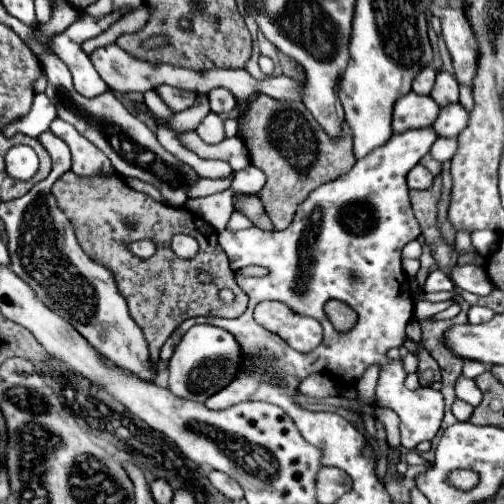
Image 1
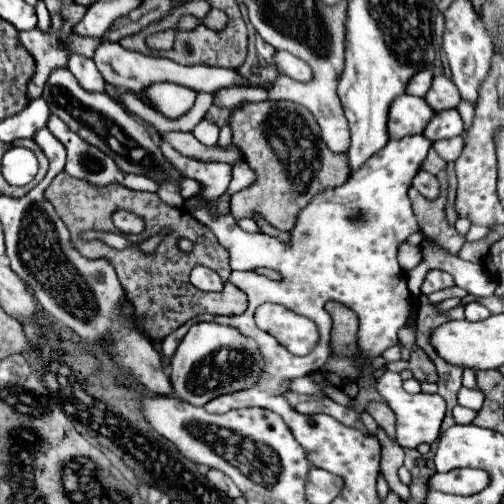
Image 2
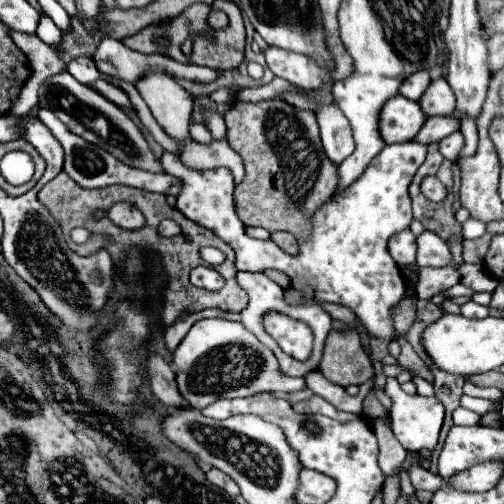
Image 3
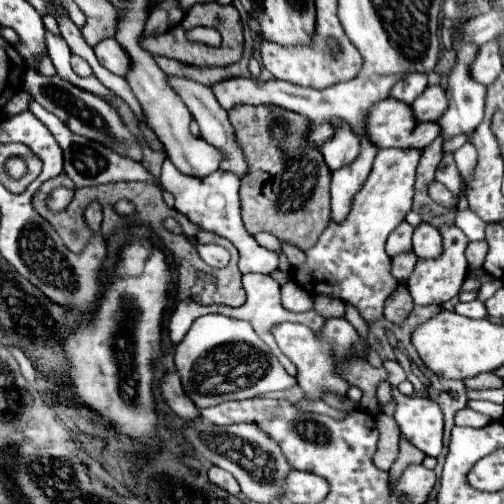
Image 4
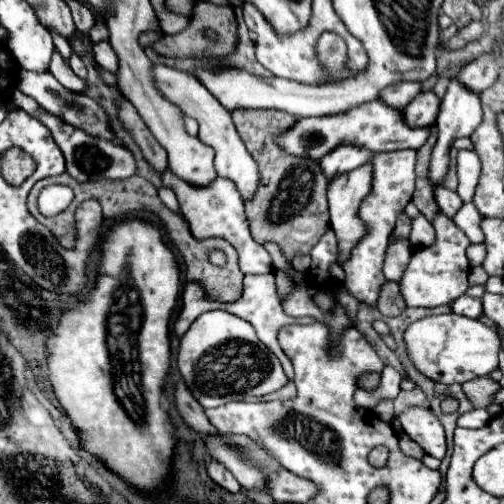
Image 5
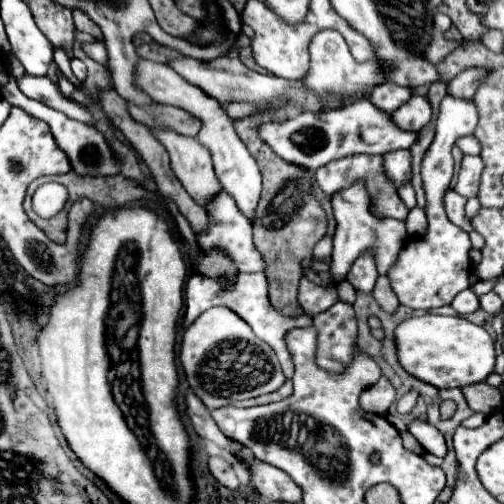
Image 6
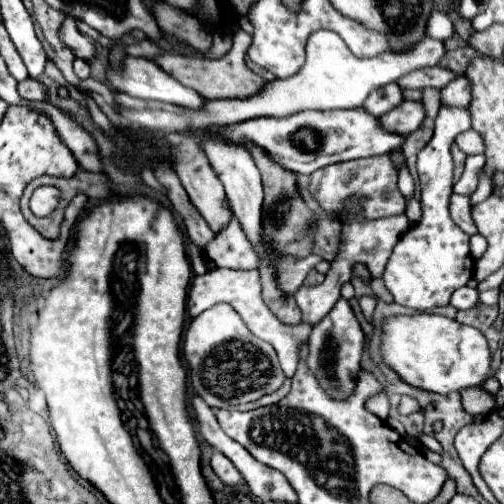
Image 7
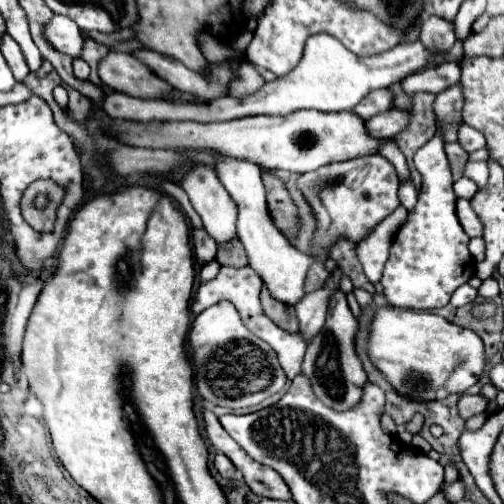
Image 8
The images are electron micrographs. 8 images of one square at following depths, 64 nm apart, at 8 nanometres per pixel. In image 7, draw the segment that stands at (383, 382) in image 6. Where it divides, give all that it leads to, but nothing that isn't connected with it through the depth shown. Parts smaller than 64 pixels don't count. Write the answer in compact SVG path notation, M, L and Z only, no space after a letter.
M382 390L382 392L378 392L376 396L368 398L368 400L366 400L366 410L372 412L372 414L376 414L378 418L386 420L386 418L388 418L388 410L390 410L390 398L388 398L386 390Z

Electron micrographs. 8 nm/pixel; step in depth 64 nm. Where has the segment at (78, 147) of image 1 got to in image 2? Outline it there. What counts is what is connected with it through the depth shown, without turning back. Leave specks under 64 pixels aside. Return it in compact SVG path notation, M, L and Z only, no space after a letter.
M50 114L50 120L48 120L48 130L66 146L68 150L68 160L66 160L66 172L74 178L80 178L80 180L88 180L92 184L112 184L112 182L118 182L126 188L132 188L132 190L148 190L148 192L156 192L158 190L158 184L146 176L134 176L134 174L124 174L118 170L118 166L114 164L114 160L110 156L106 156L104 152L100 152L98 148L92 148L86 140L80 140L80 136L76 136L76 132L72 132L60 118L52 116Z

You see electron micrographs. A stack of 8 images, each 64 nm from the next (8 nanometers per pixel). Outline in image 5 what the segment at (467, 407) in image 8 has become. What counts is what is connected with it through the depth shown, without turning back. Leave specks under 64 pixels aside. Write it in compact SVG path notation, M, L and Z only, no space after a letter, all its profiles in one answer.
M482 376L482 378L476 378L476 380L470 380L466 382L466 396L470 398L470 402L476 406L476 408L484 408L486 404L490 404L490 396L500 390L500 384L496 380L492 380L490 376Z

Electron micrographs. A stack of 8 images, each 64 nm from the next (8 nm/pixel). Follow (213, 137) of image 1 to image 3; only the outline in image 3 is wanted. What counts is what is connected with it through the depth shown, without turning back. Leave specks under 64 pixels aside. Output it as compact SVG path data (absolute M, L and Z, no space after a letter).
M192 124L192 126L190 126L190 136L192 136L196 142L200 142L200 144L212 142L212 134L204 128L204 124Z

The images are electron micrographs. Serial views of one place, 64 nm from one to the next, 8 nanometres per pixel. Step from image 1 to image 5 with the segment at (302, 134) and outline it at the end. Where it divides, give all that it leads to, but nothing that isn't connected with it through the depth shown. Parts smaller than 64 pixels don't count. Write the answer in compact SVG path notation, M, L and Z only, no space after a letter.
M234 110L232 112L234 126L246 144L246 150L256 160L260 170L260 182L252 196L246 200L246 218L250 222L252 238L258 244L266 240L276 242L288 260L294 254L308 254L322 234L330 228L330 212L328 212L328 178L320 172L320 162L312 158L292 156L284 152L276 144L276 136L280 132L288 132L292 124L296 124L296 116L282 110Z

